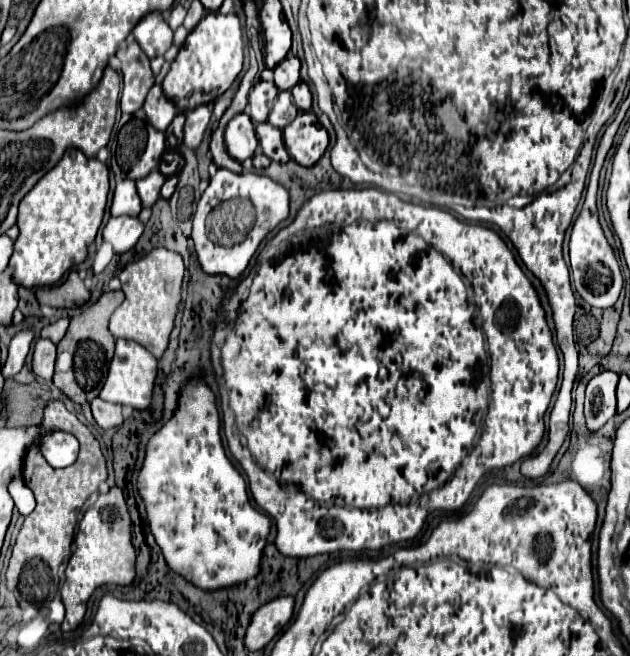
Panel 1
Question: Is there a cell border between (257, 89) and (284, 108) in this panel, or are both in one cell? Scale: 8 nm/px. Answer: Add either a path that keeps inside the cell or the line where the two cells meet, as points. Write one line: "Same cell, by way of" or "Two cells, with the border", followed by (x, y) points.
Two cells, with the border (268, 121), (268, 116), (270, 115), (272, 108), (274, 107), (279, 91)

